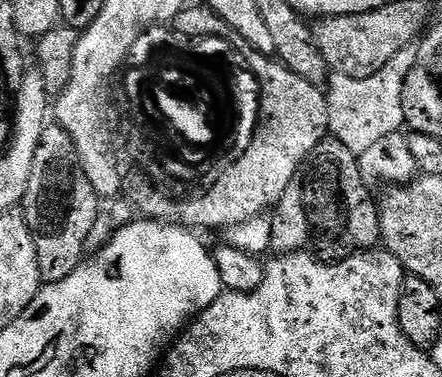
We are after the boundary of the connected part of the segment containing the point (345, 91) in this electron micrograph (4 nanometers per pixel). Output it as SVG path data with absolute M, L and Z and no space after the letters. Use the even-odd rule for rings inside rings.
M411 45L391 58L378 76L369 79L346 79L345 74L331 72L328 75L325 99L327 101L328 133L340 147L346 149L353 158L368 152L379 142L392 139L402 130L404 118L404 86L417 64L418 45Z

